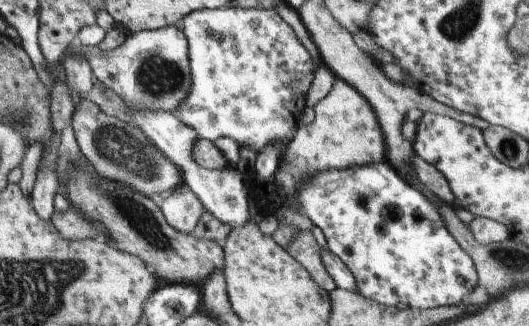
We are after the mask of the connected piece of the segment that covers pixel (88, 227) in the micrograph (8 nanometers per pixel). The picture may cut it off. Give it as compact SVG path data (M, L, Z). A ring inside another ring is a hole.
M69 206L67 211L54 211L51 221L55 229L69 241L81 241L89 238L100 238L109 242L109 233L99 221L87 221L77 209Z

